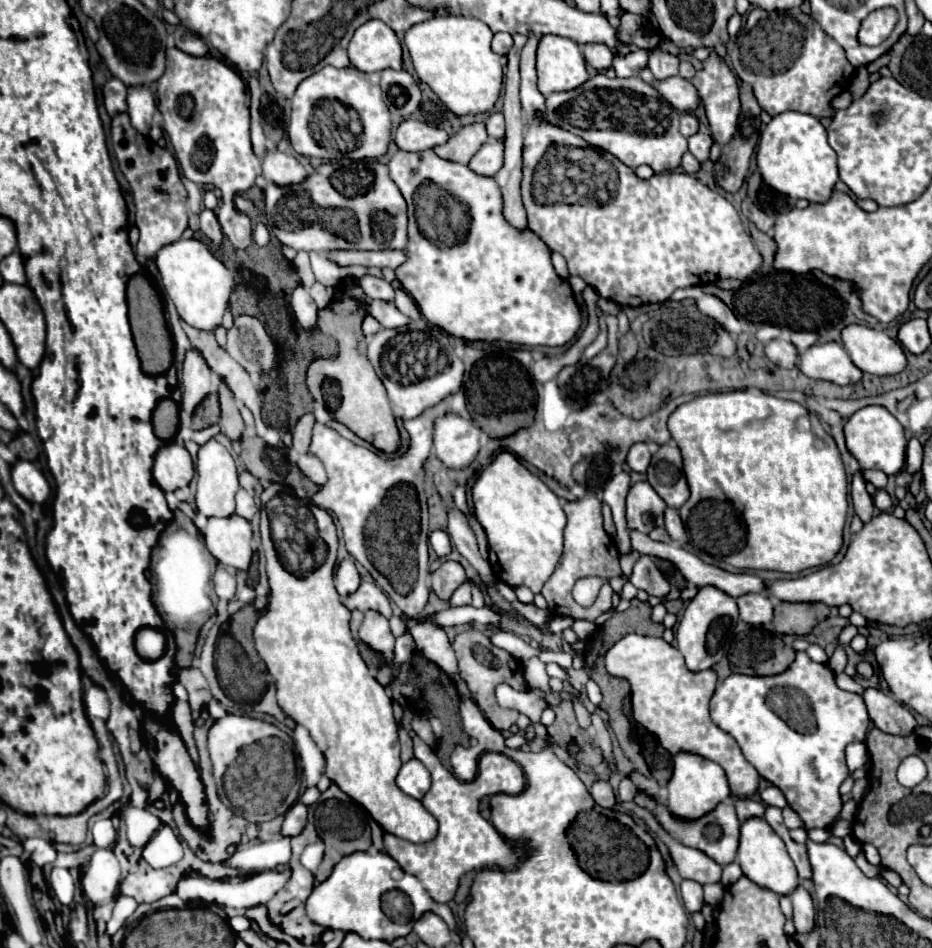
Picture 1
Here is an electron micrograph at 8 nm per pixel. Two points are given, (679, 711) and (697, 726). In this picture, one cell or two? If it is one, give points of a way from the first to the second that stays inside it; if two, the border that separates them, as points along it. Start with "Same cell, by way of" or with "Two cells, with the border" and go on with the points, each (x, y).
Same cell, by way of (680, 728)

